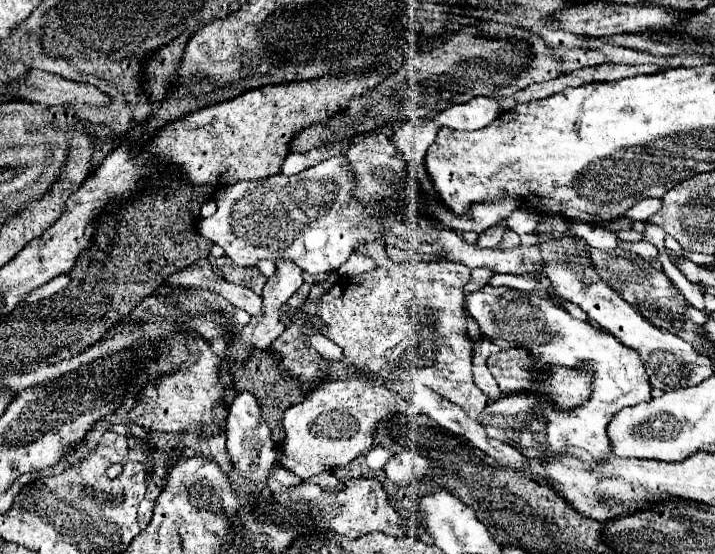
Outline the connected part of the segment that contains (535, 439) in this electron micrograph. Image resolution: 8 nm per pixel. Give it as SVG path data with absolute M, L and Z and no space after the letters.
M590 321L580 325L588 337L588 345L592 345L592 361L600 365L600 375L592 385L592 393L584 405L576 405L574 409L560 409L556 403L548 401L536 391L516 391L498 397L488 403L478 415L480 425L486 429L488 437L504 441L516 449L520 449L528 459L542 459L544 455L558 455L564 445L576 445L592 453L596 461L604 461L610 457L612 447L606 437L608 421L624 407L632 407L642 401L650 401L650 383L640 361L640 355L622 345L610 333L596 329Z

